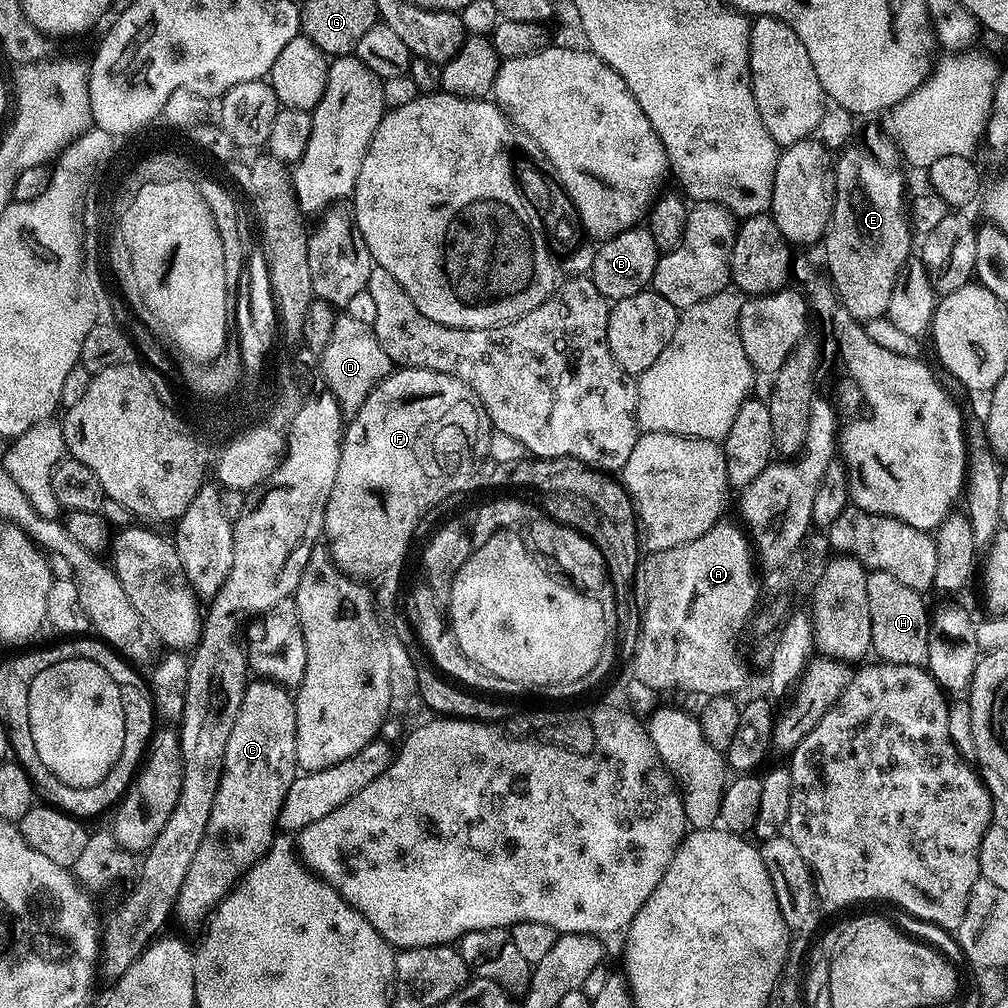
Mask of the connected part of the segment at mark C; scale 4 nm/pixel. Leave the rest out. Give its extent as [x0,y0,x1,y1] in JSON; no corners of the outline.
[175,679,297,925]

